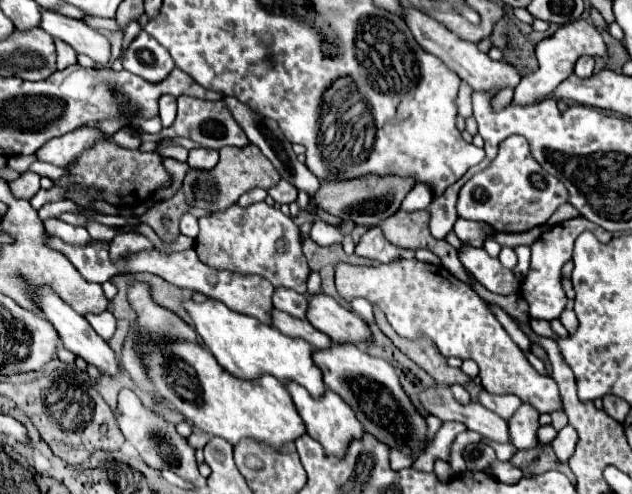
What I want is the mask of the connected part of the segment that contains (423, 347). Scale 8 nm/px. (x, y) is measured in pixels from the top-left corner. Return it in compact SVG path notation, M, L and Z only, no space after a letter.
M373 309L373 313L375 313L375 323L393 341L393 345L401 353L405 353L411 361L415 361L421 369L425 369L437 383L443 383L443 385L461 383L461 385L465 385L469 381L469 377L461 369L453 369L447 365L447 357L443 357L439 353L437 345L429 337L405 339L393 331L393 327L389 325L389 321L385 319L385 315L379 309Z

